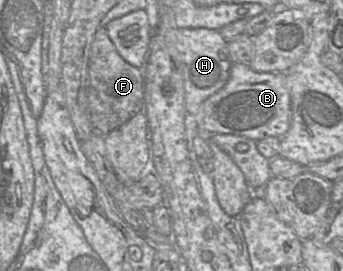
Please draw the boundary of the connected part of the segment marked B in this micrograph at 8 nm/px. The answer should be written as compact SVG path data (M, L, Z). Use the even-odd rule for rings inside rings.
M232 63L226 85L209 96L196 116L185 118L188 148L193 151L193 138L197 135L208 140L217 133L242 136L253 141L266 137L282 138L289 129L291 93L285 72L258 72L247 63Z

